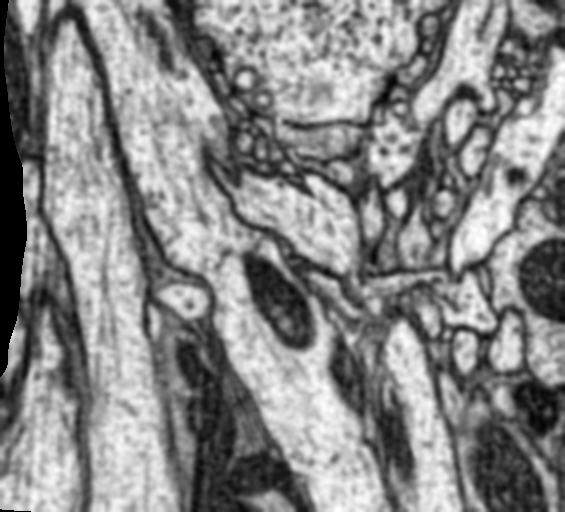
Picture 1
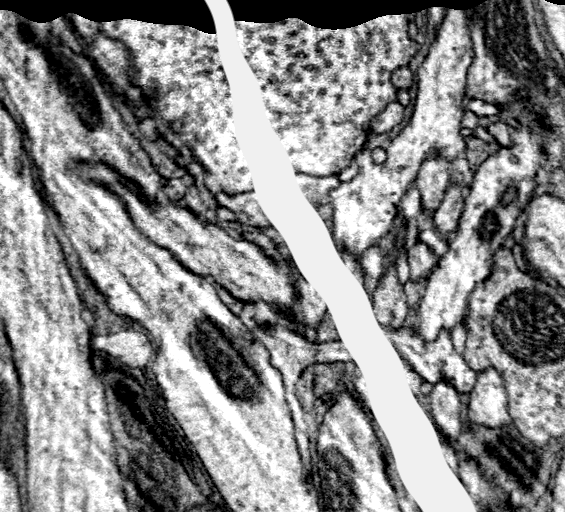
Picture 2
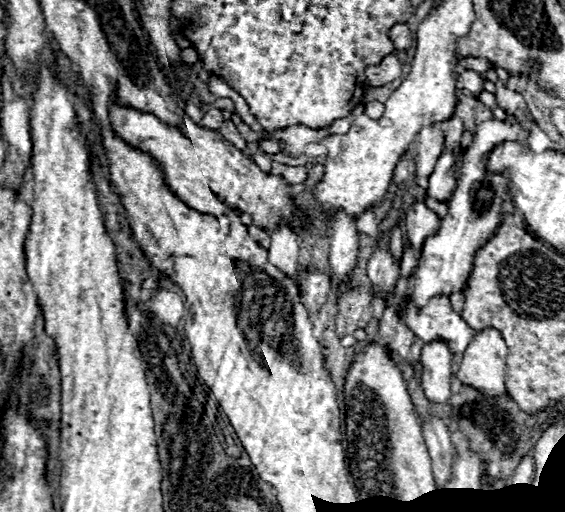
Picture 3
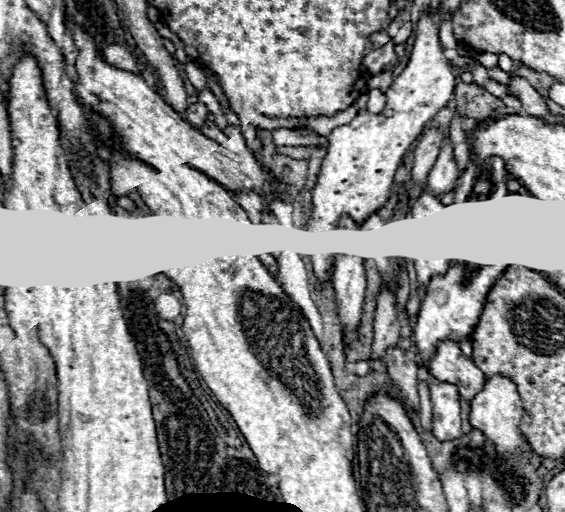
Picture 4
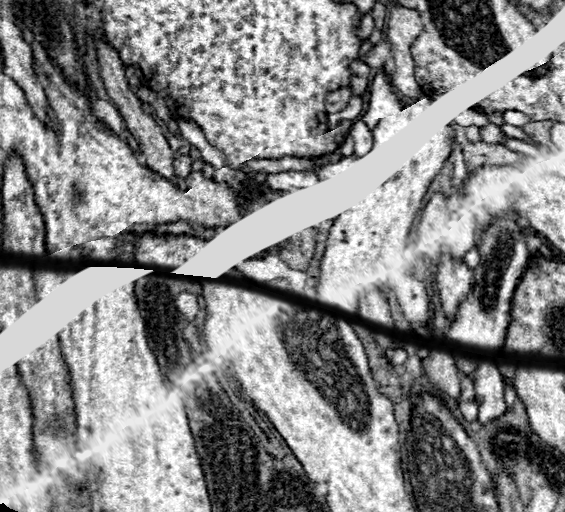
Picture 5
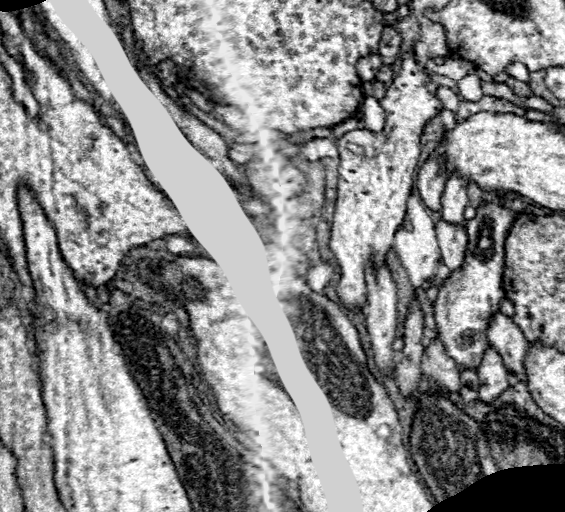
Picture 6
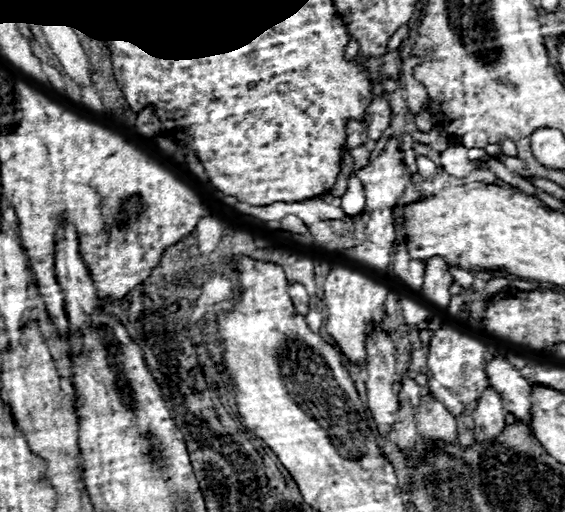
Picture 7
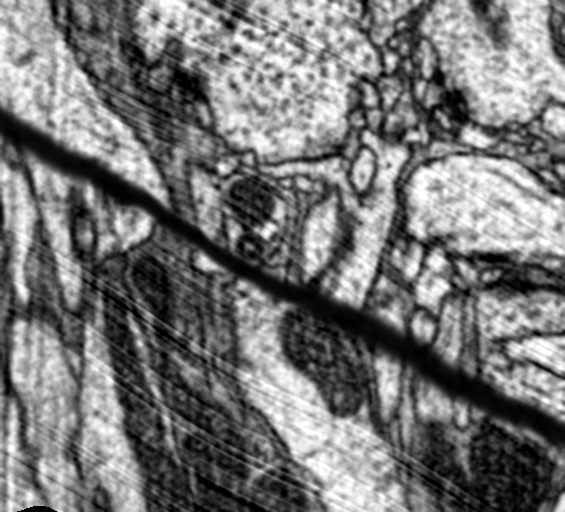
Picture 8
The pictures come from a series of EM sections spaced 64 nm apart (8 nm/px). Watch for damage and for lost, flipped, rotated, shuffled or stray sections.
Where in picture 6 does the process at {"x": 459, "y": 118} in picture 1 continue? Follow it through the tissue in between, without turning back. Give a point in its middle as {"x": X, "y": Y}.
{"x": 431, "y": 182}

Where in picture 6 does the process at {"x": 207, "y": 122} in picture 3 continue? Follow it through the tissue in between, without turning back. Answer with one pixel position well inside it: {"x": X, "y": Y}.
{"x": 241, "y": 152}

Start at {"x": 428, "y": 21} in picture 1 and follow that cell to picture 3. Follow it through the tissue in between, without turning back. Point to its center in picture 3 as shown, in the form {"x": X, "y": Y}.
{"x": 400, "y": 34}

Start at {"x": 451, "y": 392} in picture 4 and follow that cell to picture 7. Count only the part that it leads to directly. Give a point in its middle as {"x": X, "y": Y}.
{"x": 490, "y": 417}

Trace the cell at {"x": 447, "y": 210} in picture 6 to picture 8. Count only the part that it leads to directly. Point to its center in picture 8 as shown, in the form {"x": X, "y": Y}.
{"x": 435, "y": 284}

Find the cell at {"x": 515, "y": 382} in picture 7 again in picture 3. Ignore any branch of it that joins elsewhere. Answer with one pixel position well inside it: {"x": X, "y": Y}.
{"x": 437, "y": 322}

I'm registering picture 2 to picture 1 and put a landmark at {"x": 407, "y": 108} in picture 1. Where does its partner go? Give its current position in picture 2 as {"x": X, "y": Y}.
{"x": 381, "y": 156}

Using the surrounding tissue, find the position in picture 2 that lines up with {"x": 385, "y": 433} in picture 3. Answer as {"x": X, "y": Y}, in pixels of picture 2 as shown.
{"x": 361, "y": 497}

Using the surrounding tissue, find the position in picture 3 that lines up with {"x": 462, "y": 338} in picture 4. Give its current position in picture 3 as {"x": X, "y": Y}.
{"x": 457, "y": 302}

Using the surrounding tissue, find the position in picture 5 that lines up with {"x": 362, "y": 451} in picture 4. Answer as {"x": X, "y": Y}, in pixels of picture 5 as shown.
{"x": 405, "y": 446}

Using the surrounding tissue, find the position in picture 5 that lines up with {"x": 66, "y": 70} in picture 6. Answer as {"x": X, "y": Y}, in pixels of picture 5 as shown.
{"x": 64, "y": 48}

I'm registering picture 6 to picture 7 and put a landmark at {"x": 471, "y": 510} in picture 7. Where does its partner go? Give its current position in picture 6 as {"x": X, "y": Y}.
{"x": 479, "y": 472}

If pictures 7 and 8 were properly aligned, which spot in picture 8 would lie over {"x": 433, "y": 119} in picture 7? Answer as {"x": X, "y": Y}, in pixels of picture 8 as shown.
{"x": 443, "y": 93}

